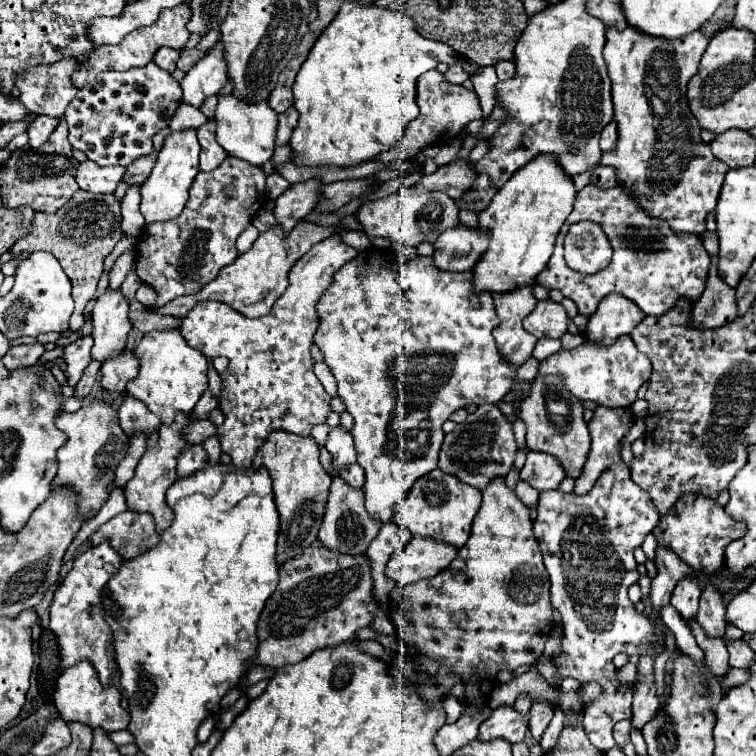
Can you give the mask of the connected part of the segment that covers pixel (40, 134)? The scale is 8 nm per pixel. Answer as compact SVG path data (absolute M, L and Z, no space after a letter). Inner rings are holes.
M44 116L44 118L34 118L34 122L28 126L26 130L28 134L28 146L30 149L38 149L38 146L42 146L48 136L54 132L56 128L56 120L50 118L50 116Z

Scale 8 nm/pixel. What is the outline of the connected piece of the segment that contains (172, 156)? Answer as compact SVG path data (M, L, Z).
M182 130L182 132L172 132L164 140L164 148L156 156L156 164L148 176L148 180L140 188L140 212L146 220L146 224L160 222L160 220L172 220L178 216L188 200L188 190L200 172L198 168L198 154L200 154L200 144L196 140L196 130Z

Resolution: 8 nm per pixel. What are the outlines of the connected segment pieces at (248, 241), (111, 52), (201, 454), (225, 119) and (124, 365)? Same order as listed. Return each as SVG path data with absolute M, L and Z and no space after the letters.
M248 226L242 234L240 234L240 238L238 238L238 252L240 254L244 254L244 252L248 252L250 248L252 248L252 244L254 244L254 240L258 238L258 230L254 228L254 226Z
M180 4L180 6L174 6L170 10L162 10L158 20L148 26L148 28L138 28L134 32L130 32L122 44L118 46L108 46L108 48L98 48L90 54L90 58L86 60L86 66L88 66L88 72L106 72L106 70L128 70L132 66L146 66L148 62L152 62L154 54L158 48L162 46L170 46L174 50L182 50L188 42L188 36L190 32L186 30L186 22L190 20L190 6L188 4Z
M201 444L184 448L176 460L176 478L186 478L196 474L208 464L208 454Z
M232 94L218 96L218 108L216 108L216 142L226 150L228 156L240 158L252 166L264 166L276 148L276 124L278 114L262 102L262 104L242 104L240 100L234 100Z
M122 352L122 356L116 356L114 360L108 360L100 368L100 386L106 392L124 392L126 384L134 380L138 372L138 362L134 360L132 352Z

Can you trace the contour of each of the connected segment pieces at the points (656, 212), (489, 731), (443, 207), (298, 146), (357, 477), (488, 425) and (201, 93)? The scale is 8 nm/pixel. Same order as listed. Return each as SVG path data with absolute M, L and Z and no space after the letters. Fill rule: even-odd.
M610 28L606 32L604 62L612 80L618 144L614 150L602 153L600 164L614 166L618 184L626 192L634 194L648 216L668 222L670 230L676 234L702 234L706 230L706 216L716 208L724 176L730 170L728 164L712 154L710 144L702 142L700 124L690 112L686 100L686 84L696 74L706 46L708 40L702 36L702 32L692 32L690 36L678 40L650 40L650 36L638 36L634 28L626 28L622 32Z
M500 706L490 712L490 716L482 722L478 740L490 742L496 738L502 738L510 744L524 740L524 734L528 730L528 722L522 720L522 716L510 708L510 706Z
M402 188L382 200L360 206L358 222L362 224L368 238L386 238L394 244L416 248L422 242L434 244L446 228L458 226L458 208L454 208L454 200L442 192L416 194L414 188Z
M346 2L316 40L294 82L294 108L300 114L298 126L290 138L294 164L350 168L396 146L406 126L420 114L414 98L414 84L418 76L426 70L434 70L440 62L454 64L458 62L458 56L454 56L446 44L420 36L406 14L398 14L390 8Z
M352 464L350 468L346 468L346 470L342 470L342 476L340 476L348 486L352 486L352 488L362 488L364 486L364 472L362 472L362 468L358 466L358 464Z
M482 404L476 408L476 412L468 414L468 418L462 424L458 424L452 432L444 436L438 468L444 474L452 474L466 484L484 490L486 484L490 484L496 478L504 478L510 472L514 464L514 454L516 442L512 424L504 418L496 404Z
M218 42L206 60L198 62L180 82L182 100L194 108L200 108L208 96L218 94L226 84L226 62L222 60L222 44Z

